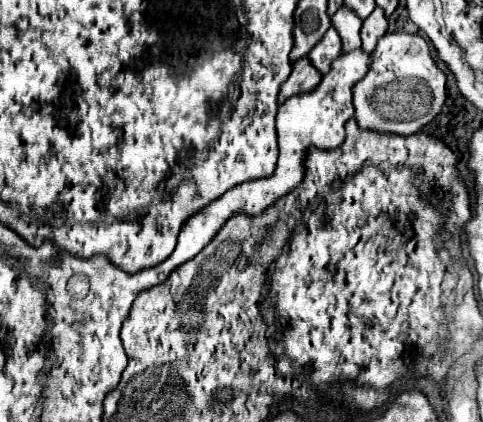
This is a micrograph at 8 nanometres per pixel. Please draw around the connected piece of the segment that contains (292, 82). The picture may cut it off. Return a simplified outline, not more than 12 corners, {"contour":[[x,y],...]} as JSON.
{"contour":[[302,57],[280,87],[278,103],[310,93],[322,75]]}

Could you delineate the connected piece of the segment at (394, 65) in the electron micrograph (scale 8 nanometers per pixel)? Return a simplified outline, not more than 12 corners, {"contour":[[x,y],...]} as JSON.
{"contour":[[388,33],[352,87],[360,129],[412,135],[446,101],[420,35]]}

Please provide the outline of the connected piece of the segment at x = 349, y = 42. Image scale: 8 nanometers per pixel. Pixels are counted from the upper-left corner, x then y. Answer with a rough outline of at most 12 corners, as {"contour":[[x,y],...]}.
{"contour":[[340,7],[330,17],[342,53],[360,49],[362,19]]}

